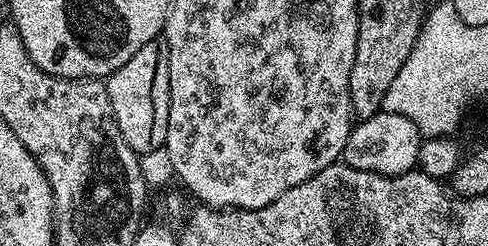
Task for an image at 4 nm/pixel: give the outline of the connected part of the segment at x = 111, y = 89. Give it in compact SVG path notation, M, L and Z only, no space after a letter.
M158 40L145 43L129 63L106 78L111 114L117 127L134 153L140 155L161 149L167 143L169 123L169 63L167 50Z

